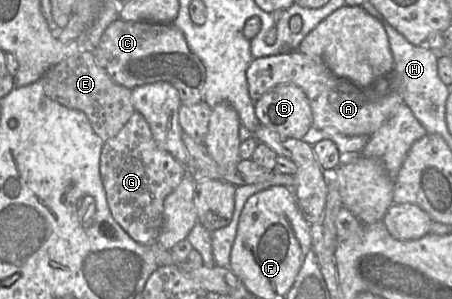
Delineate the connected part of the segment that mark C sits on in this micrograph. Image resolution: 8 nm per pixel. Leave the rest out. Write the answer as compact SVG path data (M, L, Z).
M118 18L107 27L93 55L96 64L115 83L128 89L166 81L177 89L181 104L191 106L203 100L205 67L173 23L128 22Z

